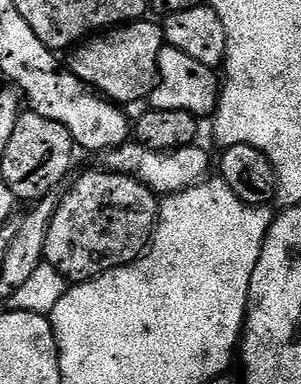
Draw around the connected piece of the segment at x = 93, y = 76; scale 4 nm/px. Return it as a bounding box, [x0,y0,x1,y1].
[66,18,166,106]

